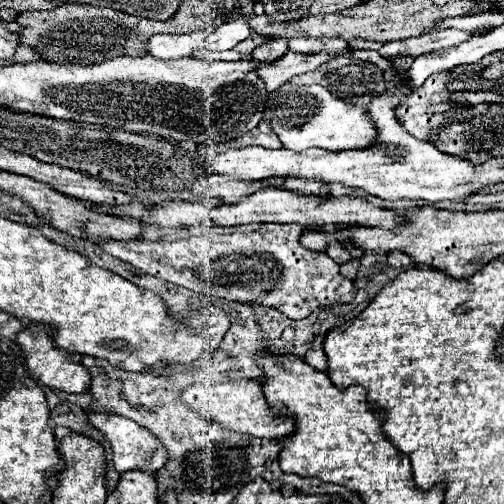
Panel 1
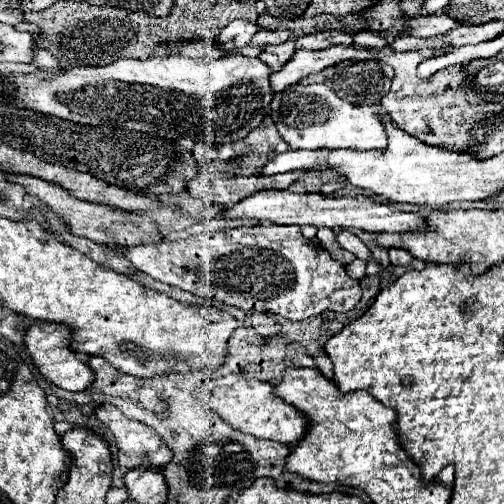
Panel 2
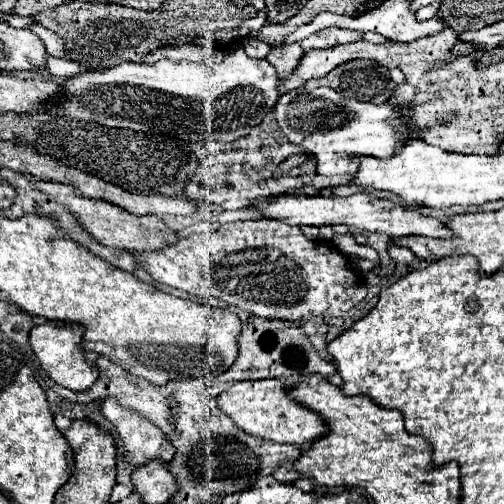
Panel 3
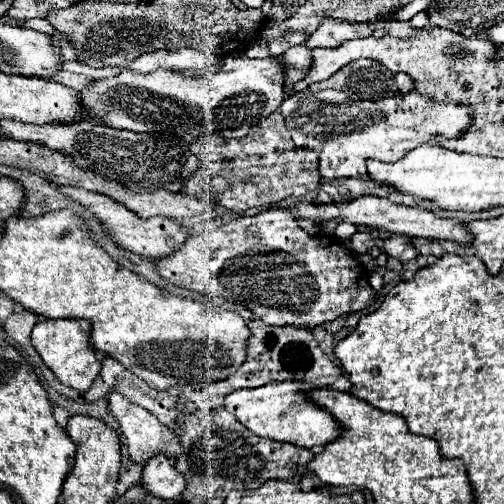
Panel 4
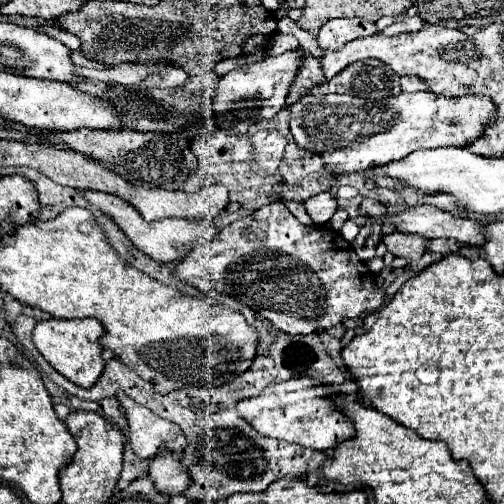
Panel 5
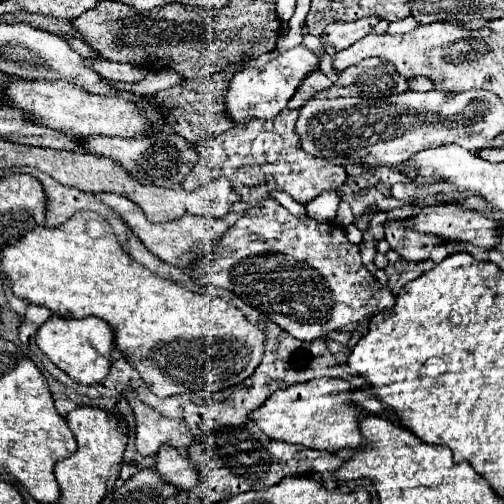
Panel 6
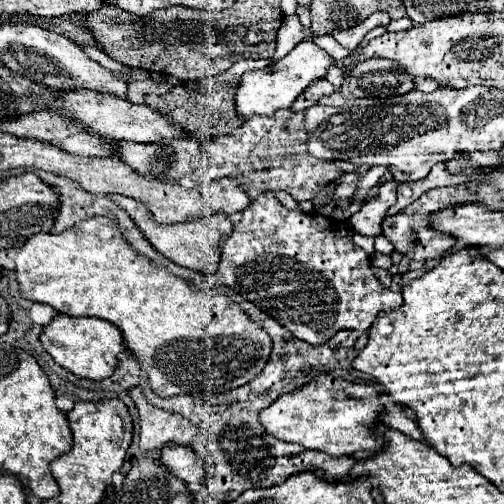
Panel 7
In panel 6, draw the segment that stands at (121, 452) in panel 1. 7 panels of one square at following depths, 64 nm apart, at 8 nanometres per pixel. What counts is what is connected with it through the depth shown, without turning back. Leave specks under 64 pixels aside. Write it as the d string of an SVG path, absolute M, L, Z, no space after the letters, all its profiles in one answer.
M128 390L124 392L124 398L128 400L136 418L136 450L142 456L156 456L164 444L172 448L188 448L192 444L192 436L184 422L162 416L136 400L136 396L132 396Z

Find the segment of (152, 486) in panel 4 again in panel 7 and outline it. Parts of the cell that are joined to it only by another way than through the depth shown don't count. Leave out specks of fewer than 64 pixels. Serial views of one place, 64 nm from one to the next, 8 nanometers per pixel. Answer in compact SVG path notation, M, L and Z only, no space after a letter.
M164 446L160 452L160 462L162 462L162 466L166 466L176 478L180 478L192 490L198 488L202 478L204 478L206 464L190 448Z

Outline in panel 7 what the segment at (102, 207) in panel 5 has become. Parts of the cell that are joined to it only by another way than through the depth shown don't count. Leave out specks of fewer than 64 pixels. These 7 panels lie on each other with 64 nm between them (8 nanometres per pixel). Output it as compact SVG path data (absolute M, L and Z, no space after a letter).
M112 194L110 196L138 226L138 230L144 234L144 238L168 260L172 260L174 264L182 266L182 268L190 268L190 270L202 270L202 272L216 272L216 264L220 260L220 248L222 242L230 236L232 232L232 224L226 216L204 216L204 218L196 218L190 222L178 222L178 224L158 224L150 218L146 206L142 206L140 202L126 198L126 196L118 196Z

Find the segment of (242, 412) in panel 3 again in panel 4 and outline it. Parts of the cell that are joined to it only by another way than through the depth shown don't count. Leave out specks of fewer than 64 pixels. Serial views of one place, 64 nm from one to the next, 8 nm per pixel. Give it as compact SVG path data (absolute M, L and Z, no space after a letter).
M284 380L284 382L270 382L260 388L240 388L226 396L226 410L238 418L240 424L244 424L248 430L252 430L256 436L278 440L278 442L290 442L296 446L312 448L312 446L324 446L340 436L340 426L336 420L310 400L306 400L304 392L312 390L316 386L330 386L338 388L338 380Z

